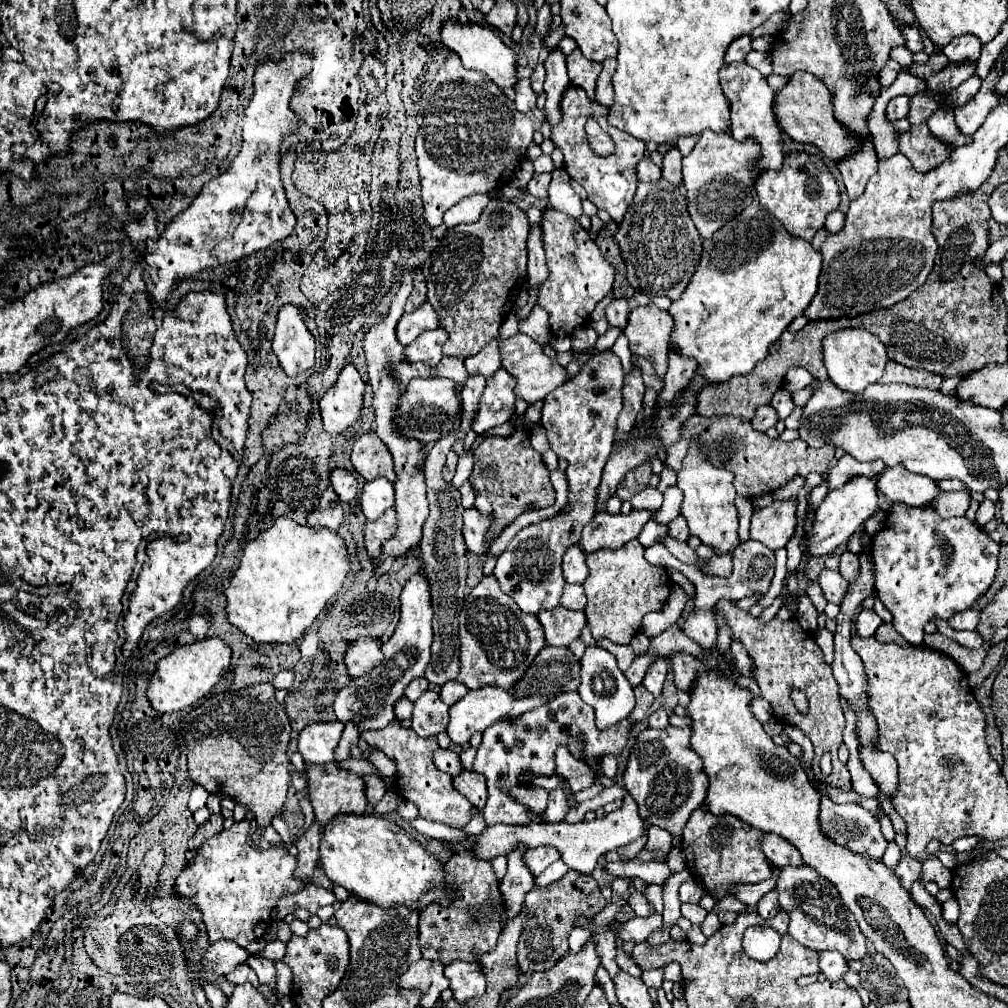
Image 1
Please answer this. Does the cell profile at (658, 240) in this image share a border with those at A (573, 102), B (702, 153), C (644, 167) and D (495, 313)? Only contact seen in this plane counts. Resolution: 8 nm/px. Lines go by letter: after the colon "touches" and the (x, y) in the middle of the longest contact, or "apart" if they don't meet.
A: touches (630, 204)
B: touches (693, 223)
C: touches (648, 182)
D: apart

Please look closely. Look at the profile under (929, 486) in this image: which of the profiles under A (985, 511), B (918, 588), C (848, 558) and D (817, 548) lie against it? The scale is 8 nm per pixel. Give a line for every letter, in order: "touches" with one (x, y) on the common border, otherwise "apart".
A: apart
B: touches (909, 505)
C: apart
D: touches (876, 486)

